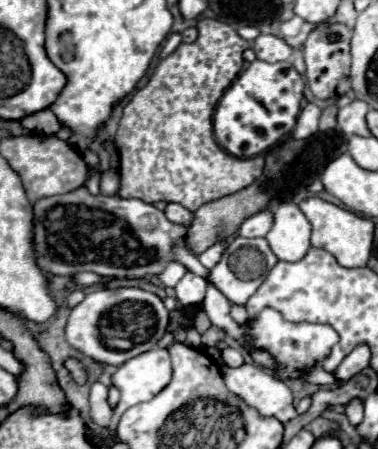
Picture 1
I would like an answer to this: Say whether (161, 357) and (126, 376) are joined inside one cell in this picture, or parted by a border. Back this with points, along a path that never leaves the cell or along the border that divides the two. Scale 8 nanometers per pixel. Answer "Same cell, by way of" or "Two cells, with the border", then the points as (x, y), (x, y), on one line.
Same cell, by way of (148, 366)

